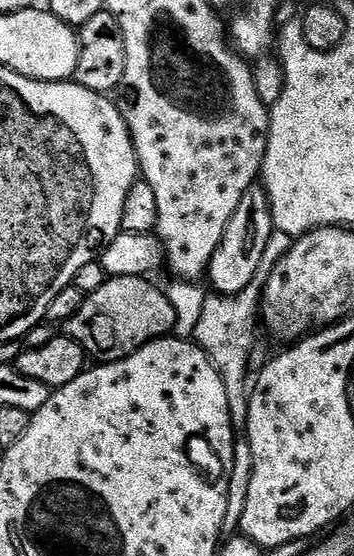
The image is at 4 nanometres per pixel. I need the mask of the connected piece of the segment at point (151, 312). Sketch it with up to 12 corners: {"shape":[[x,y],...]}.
{"shape":[[109,277],[62,330],[101,363],[176,329],[147,277]]}

